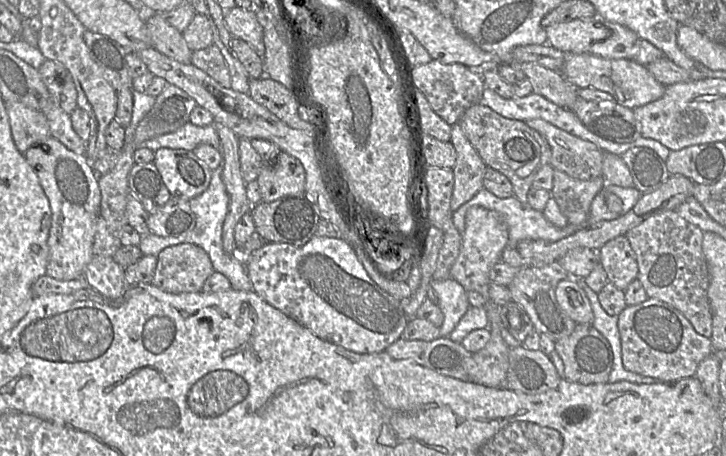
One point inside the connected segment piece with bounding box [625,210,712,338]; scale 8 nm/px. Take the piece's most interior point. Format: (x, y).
(672, 268)

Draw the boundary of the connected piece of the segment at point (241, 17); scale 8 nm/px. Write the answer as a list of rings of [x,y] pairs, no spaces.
[[[235,6],[225,11],[224,21],[233,37],[247,42],[263,59],[265,52],[263,29],[257,21],[253,10]]]

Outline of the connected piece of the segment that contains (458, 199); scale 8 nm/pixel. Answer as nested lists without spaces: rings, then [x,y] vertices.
[[[459,122],[452,125],[450,142],[457,153],[456,163],[452,168],[454,186],[451,211],[455,212],[484,188],[483,175],[487,166],[467,139]]]

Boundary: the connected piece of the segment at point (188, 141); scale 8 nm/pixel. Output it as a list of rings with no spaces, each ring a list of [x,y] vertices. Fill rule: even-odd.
[[[188,121],[175,132],[146,140],[137,145],[136,149],[149,148],[156,151],[160,148],[170,148],[193,151],[200,144],[209,144],[220,151],[219,137],[213,125],[201,127]]]

